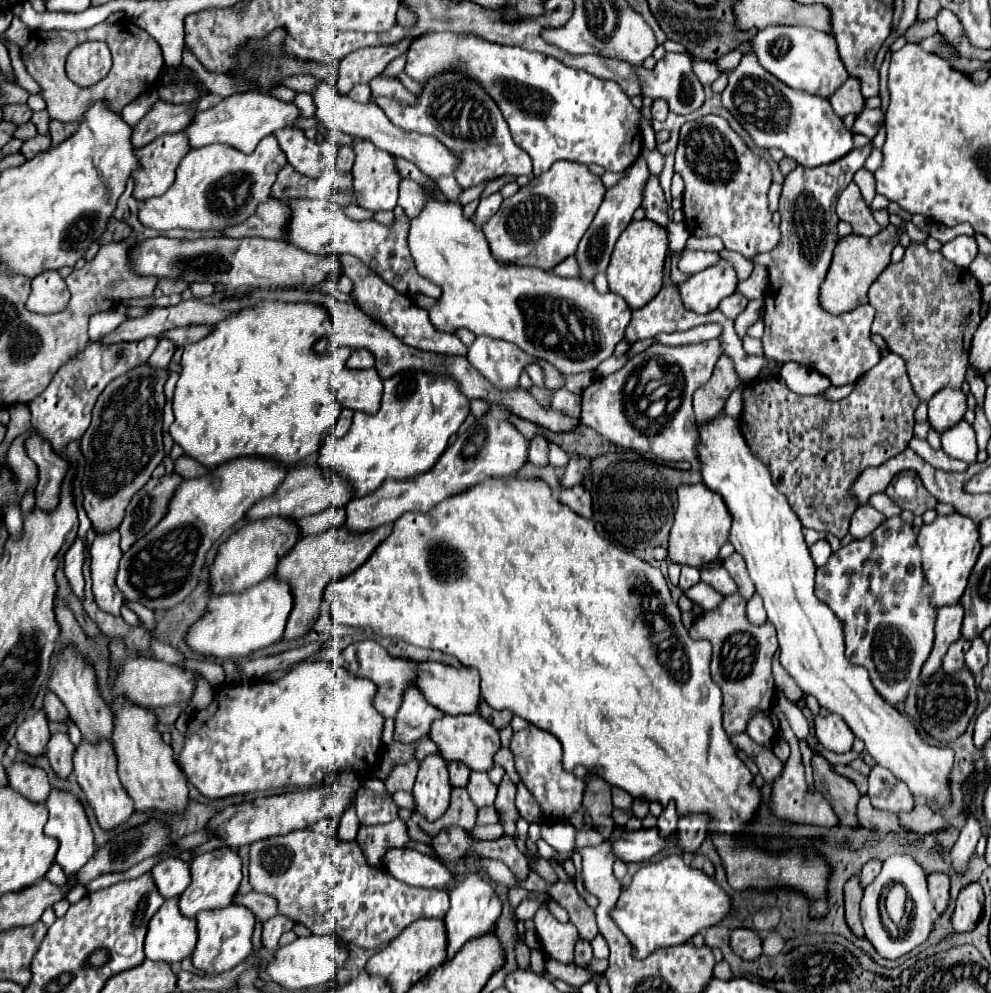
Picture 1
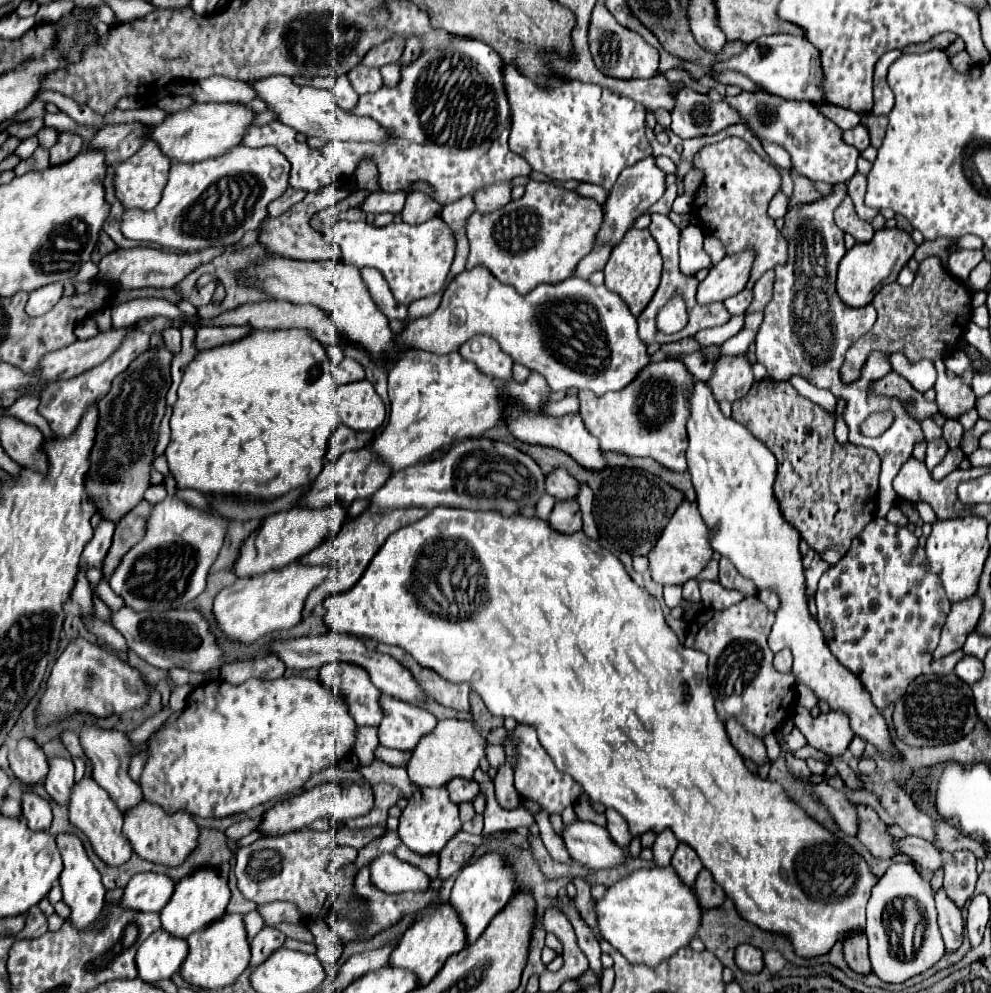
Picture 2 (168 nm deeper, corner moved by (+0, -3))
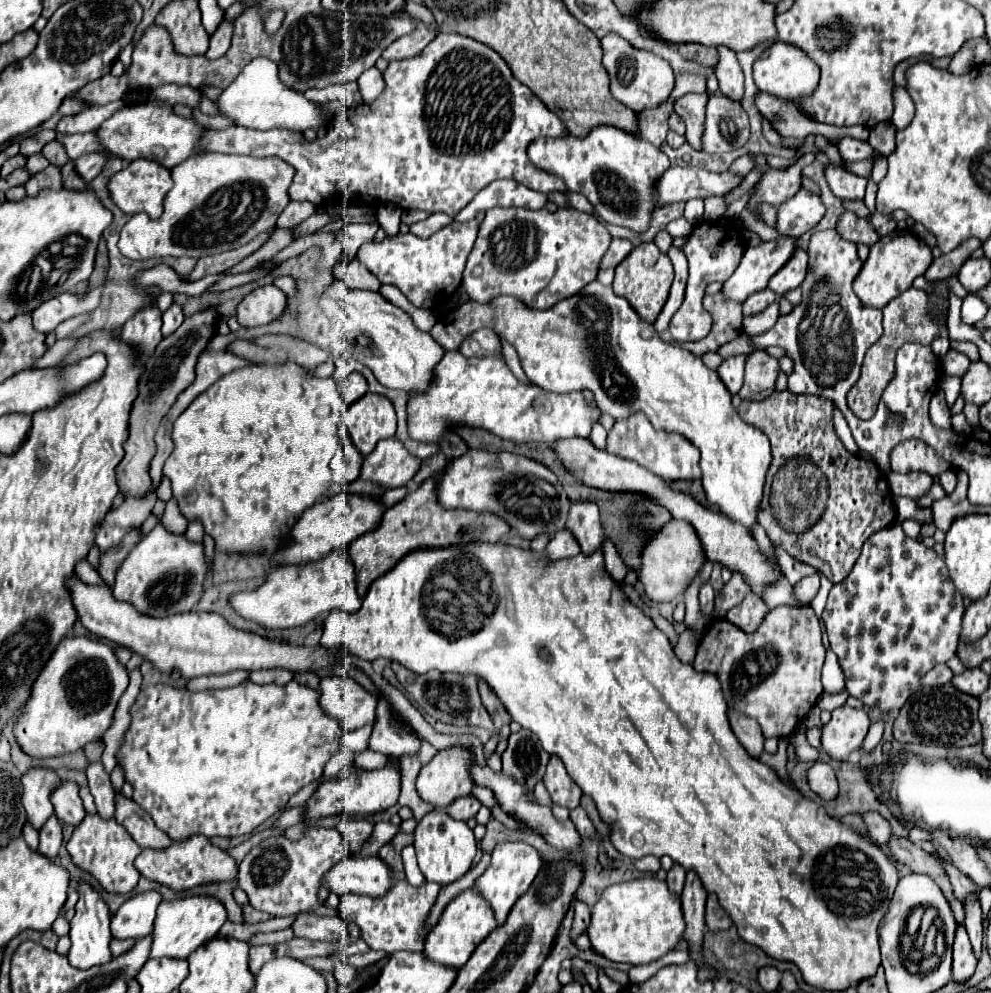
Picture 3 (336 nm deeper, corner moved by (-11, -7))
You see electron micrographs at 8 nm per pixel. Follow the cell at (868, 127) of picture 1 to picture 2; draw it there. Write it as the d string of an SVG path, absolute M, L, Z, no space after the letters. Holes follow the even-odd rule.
M858 125L858 127L854 127L854 129L844 131L844 133L842 133L842 139L844 139L844 143L848 143L848 145L856 147L860 153L870 145L868 131L866 131L862 125Z

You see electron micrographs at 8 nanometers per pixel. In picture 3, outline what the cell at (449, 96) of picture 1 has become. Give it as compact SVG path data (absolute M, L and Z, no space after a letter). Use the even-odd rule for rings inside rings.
M439 33L419 55L403 61L391 61L385 71L385 91L373 103L365 103L365 111L345 109L335 117L333 131L315 141L305 141L301 133L285 129L245 129L229 127L223 131L207 131L201 139L205 151L271 157L277 155L291 163L297 173L289 187L289 197L295 201L311 201L325 205L339 197L359 195L367 201L393 201L401 209L423 209L429 213L443 211L455 217L487 183L495 179L515 179L535 191L551 193L565 191L565 183L537 169L527 159L527 145L537 137L565 135L561 119L545 107L545 103L521 81L515 79L509 65L491 47L457 35ZM431 99L431 135L425 117L425 101Z

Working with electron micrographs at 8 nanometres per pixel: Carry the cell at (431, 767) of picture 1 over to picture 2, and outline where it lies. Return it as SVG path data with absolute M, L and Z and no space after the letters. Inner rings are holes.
M444 787L416 789L416 793L408 801L408 807L400 815L398 835L410 851L414 851L418 855L438 855L444 849L444 845L460 829L462 829L462 823L458 819L458 805L452 805Z

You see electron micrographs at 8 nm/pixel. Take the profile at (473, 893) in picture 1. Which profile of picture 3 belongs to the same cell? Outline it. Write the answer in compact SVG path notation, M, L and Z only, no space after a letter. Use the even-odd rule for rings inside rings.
M499 843L493 849L493 859L489 869L475 881L475 889L479 891L479 895L491 905L493 913L495 913L495 921L501 927L511 911L511 907L515 905L515 901L529 889L531 881L535 879L539 867L541 867L541 857L539 853L527 845L527 843Z

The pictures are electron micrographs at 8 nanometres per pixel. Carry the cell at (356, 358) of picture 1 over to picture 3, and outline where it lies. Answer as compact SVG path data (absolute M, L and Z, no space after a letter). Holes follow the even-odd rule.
M355 371L347 379L341 381L341 395L343 395L343 399L347 403L353 403L353 401L357 401L359 397L363 397L367 393L367 387L369 385L367 385L365 377Z

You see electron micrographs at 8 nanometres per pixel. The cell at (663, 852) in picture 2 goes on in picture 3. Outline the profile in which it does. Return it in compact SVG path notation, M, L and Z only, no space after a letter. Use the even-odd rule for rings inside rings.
M673 863L673 867L667 871L667 885L671 891L681 893L683 883L685 883L685 869L681 869L679 863Z

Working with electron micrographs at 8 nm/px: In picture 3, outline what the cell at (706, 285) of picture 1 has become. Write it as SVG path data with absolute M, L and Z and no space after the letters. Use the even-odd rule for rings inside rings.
M781 237L777 241L765 241L757 247L747 247L735 273L723 283L723 297L743 303L749 295L763 291L771 275L785 265L795 249L795 239Z

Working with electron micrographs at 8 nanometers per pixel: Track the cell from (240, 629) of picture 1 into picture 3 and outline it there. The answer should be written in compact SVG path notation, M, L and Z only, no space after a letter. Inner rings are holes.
M344 549L301 567L279 567L265 579L261 587L233 593L229 597L229 605L243 619L259 623L267 629L289 629L307 625L317 615L331 609L353 613L361 607L361 599L357 595L354 565L347 555L347 549Z

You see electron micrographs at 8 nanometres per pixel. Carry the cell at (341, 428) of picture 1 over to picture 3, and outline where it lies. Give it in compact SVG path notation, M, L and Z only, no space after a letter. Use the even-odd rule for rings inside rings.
M349 439L343 441L343 453L345 453L343 459L345 459L345 465L347 465L345 479L351 483L359 475L359 469L361 469L361 463L363 463L363 455L357 453L357 447L353 447Z

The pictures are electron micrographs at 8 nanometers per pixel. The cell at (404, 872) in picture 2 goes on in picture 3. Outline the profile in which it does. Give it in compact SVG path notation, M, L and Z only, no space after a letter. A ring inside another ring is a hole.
M345 857L333 865L321 881L337 895L359 893L381 897L391 889L391 883L395 883L395 871L379 857Z

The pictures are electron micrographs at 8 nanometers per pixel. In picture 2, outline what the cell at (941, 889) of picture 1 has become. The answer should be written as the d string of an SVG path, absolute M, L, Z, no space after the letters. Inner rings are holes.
M944 889L936 893L936 909L938 909L938 925L948 953L960 949L964 941L964 919L960 909L944 895Z

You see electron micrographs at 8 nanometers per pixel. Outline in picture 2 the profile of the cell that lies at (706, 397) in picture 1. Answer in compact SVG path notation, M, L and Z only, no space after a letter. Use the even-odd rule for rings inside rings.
M734 355L734 357L722 357L716 363L714 379L708 381L716 401L736 401L744 397L754 383L752 365L748 361L748 355Z

